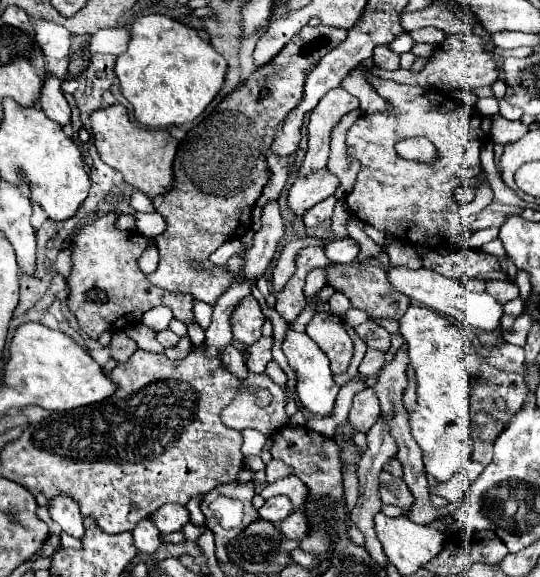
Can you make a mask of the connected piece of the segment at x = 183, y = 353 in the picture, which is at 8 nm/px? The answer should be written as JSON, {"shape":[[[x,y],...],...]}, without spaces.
{"shape":[[[186,336],[186,338],[180,338],[179,343],[175,347],[166,349],[164,355],[168,356],[170,360],[182,360],[182,358],[186,358],[190,354],[190,350],[192,350],[192,342]]]}

